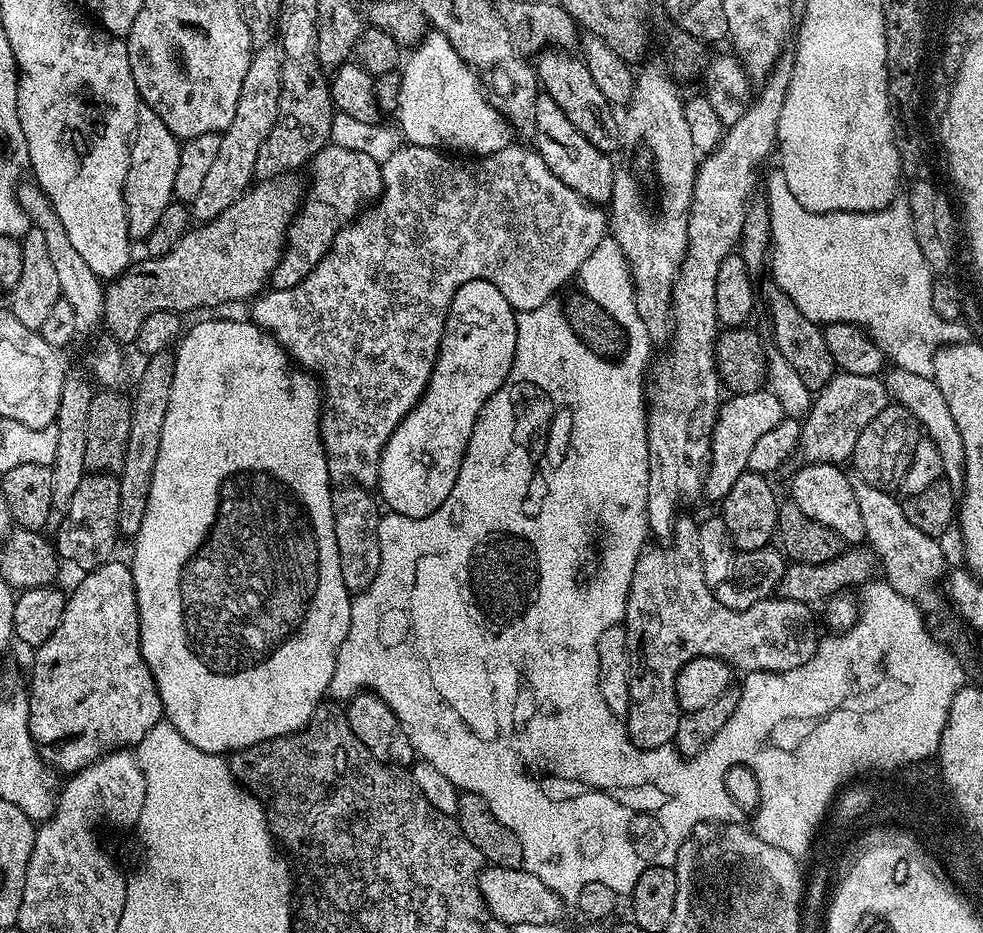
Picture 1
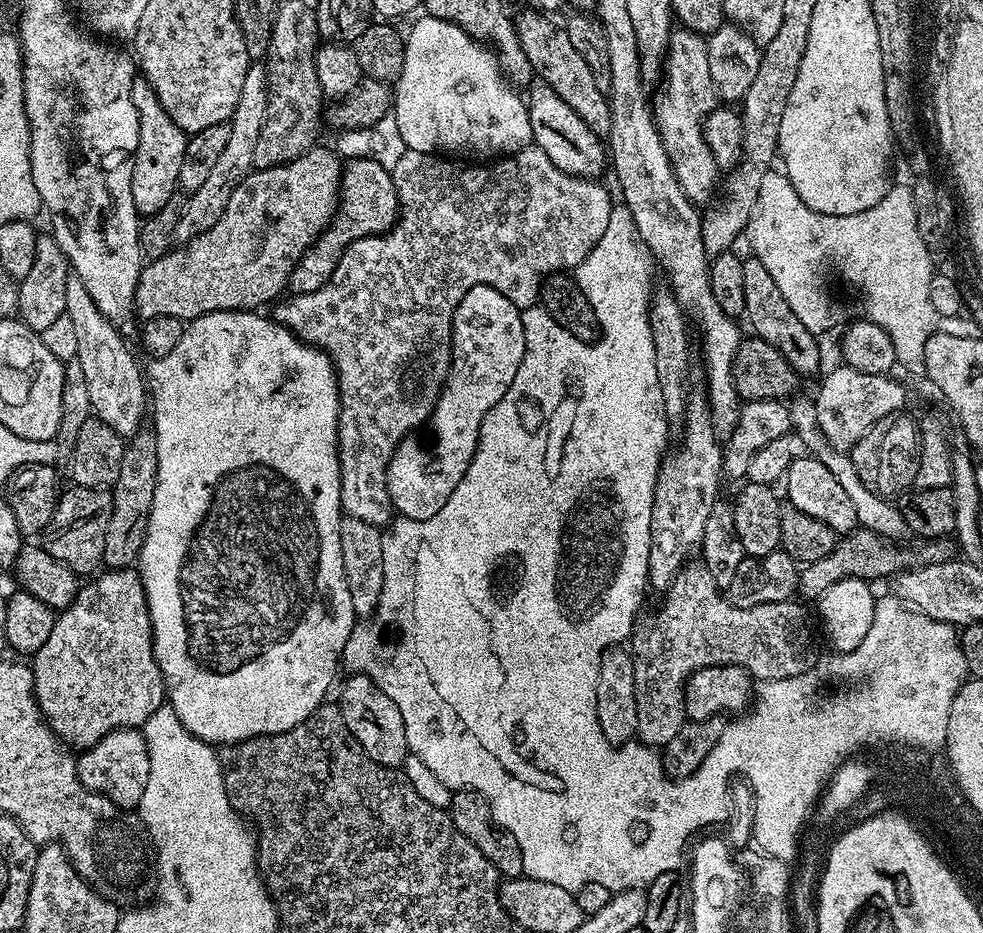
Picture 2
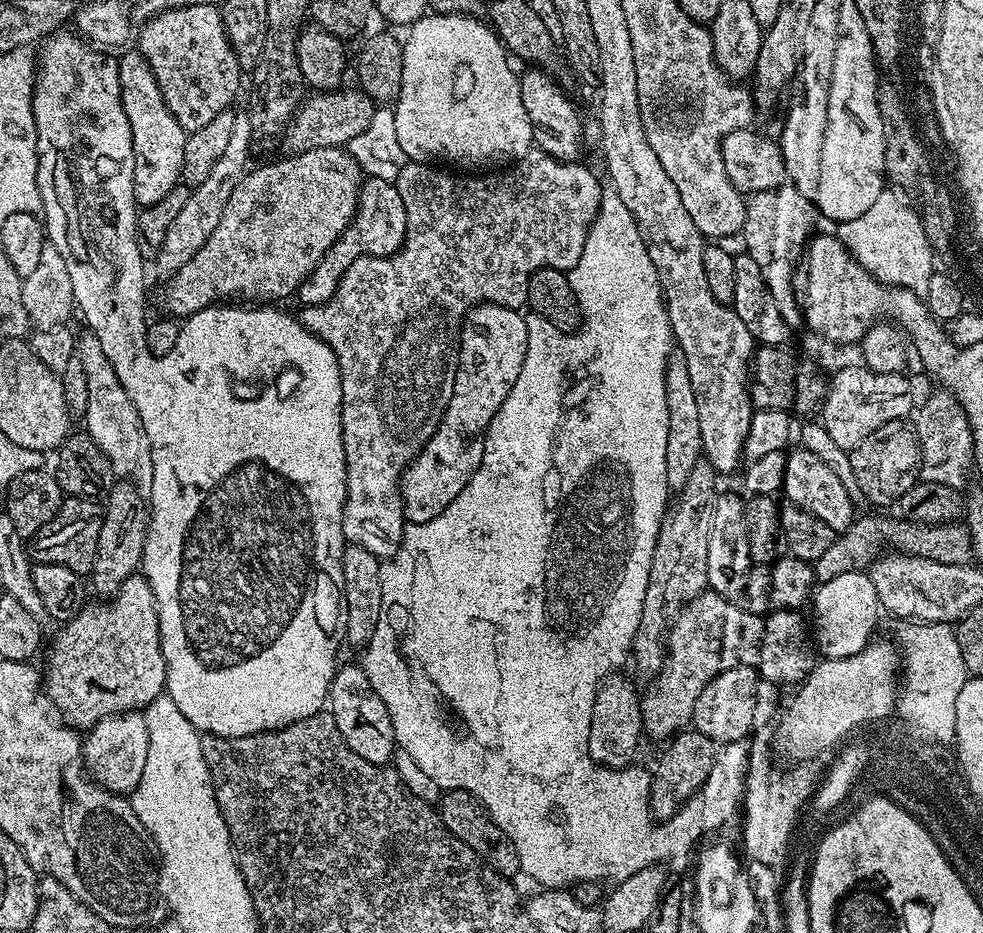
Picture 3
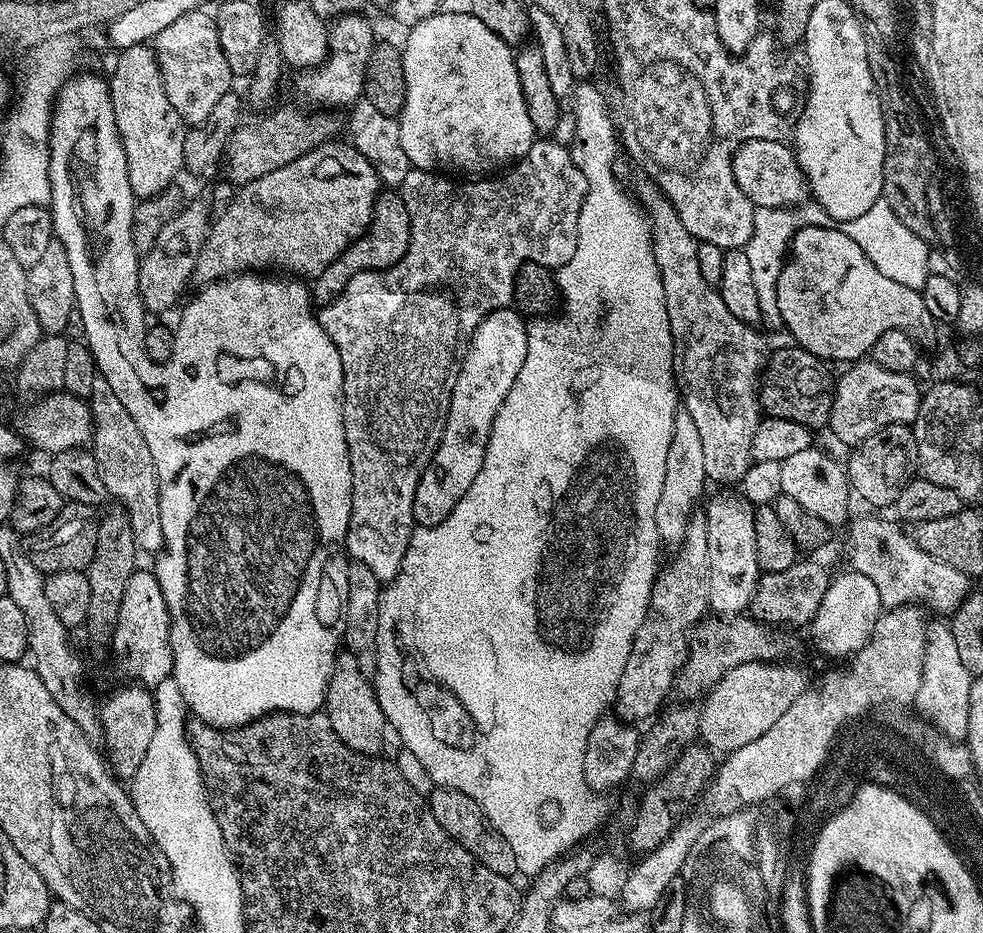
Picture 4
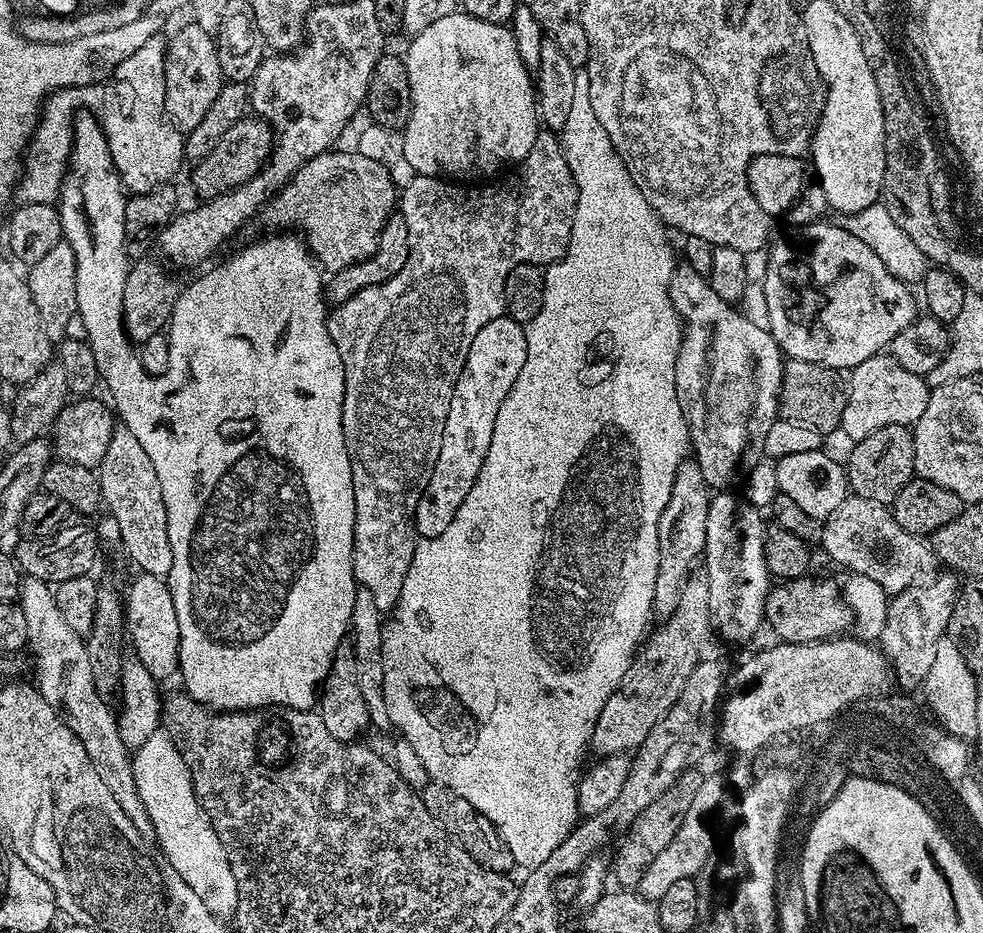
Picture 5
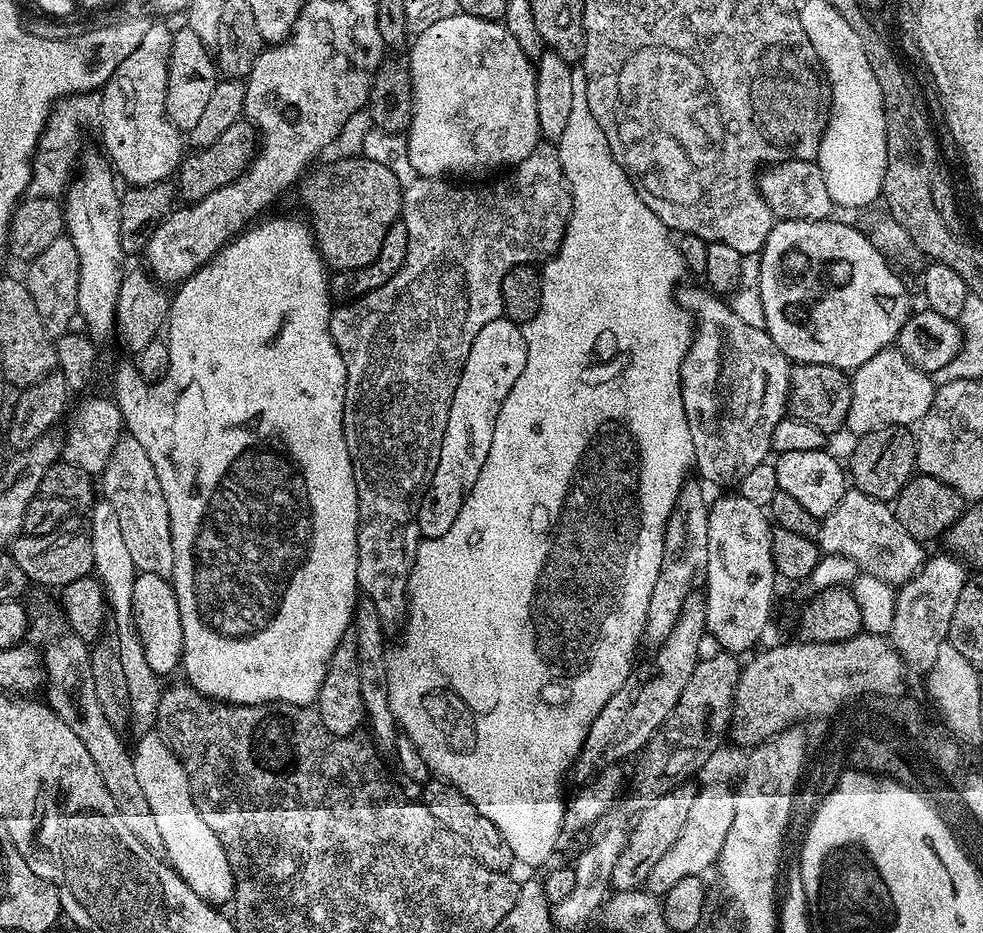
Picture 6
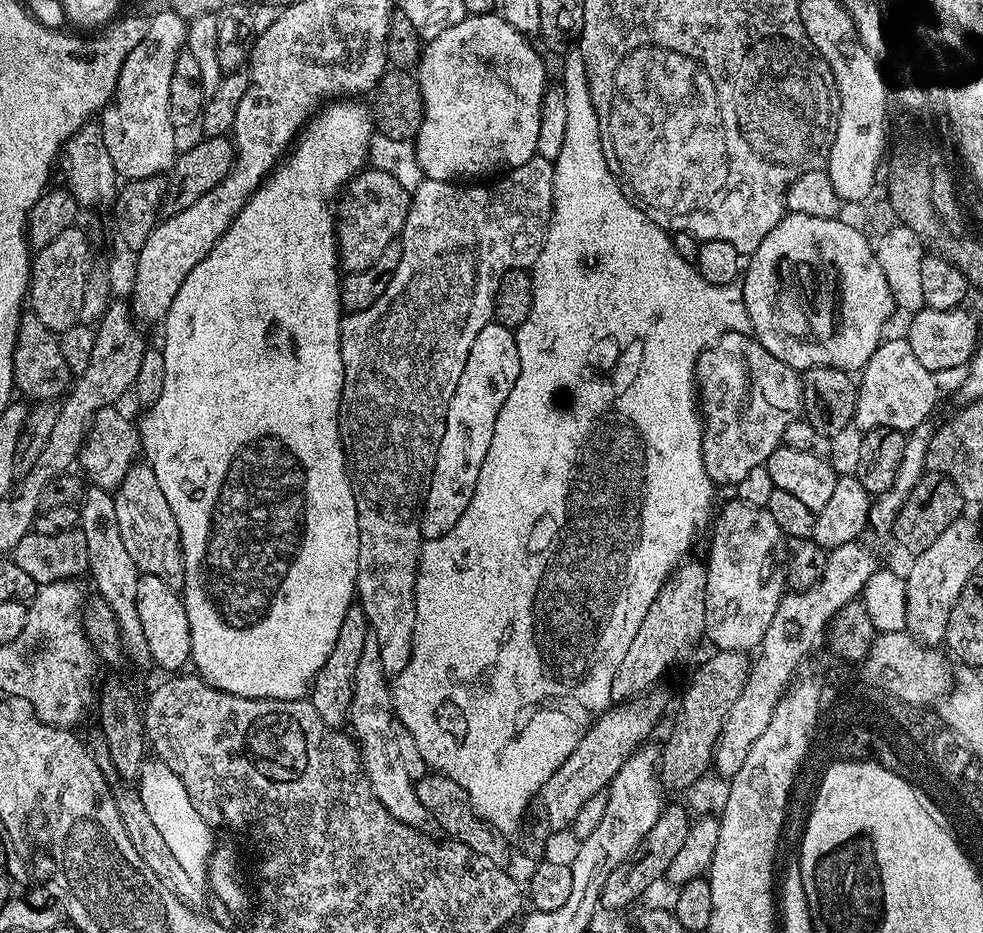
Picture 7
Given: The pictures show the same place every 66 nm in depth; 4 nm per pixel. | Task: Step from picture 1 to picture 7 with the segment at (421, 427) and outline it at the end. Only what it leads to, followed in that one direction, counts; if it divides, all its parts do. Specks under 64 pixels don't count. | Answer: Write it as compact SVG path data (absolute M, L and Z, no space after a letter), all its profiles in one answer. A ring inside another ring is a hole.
M495 322L487 324L478 338L474 338L470 358L466 358L462 378L458 378L458 390L454 390L454 398L450 398L442 446L438 446L434 474L420 510L420 534L424 540L446 534L454 522L466 514L466 506L470 506L478 482L478 470L482 470L482 462L490 450L490 438L494 438L498 410L502 410L502 402L506 402L506 394L510 394L519 373L515 331Z

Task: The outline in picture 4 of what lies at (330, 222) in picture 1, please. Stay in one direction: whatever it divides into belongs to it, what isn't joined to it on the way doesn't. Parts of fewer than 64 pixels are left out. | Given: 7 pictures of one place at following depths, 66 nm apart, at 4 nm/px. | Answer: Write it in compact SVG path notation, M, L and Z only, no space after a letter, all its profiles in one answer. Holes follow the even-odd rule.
M385 191L376 200L371 228L358 237L339 258L330 262L330 266L326 266L322 274L318 274L311 281L310 291L313 305L323 306L334 302L334 298L338 298L342 290L346 290L346 284L350 282L350 278L354 278L354 274L381 272L384 268L394 266L404 257L409 246L410 214L406 210L404 199L395 191Z

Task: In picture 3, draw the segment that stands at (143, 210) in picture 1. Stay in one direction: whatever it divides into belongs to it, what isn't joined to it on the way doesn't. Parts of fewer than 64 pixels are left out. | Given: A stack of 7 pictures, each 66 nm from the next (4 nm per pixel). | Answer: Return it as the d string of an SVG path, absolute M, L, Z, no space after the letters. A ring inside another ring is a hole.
M138 50L125 51L124 57L119 57L120 89L122 90L122 106L126 110L126 118L130 122L130 134L134 142L134 198L137 205L147 206L161 201L174 190L182 180L182 158L186 150L188 137L182 126L178 126L178 118L170 114L166 102L162 98L162 90L158 90L158 82L146 62L146 58Z

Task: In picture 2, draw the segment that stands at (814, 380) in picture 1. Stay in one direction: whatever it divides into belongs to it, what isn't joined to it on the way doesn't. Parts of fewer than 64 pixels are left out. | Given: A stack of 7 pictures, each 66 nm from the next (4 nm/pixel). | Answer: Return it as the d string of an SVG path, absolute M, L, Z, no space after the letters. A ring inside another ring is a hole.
M755 258L744 260L742 266L742 295L746 298L746 306L744 307L744 316L748 324L753 329L755 335L760 336L766 342L770 342L770 346L774 346L778 350L778 354L782 354L782 358L786 358L786 362L790 362L790 366L795 370L797 377L812 376L820 368L820 344L817 333L811 332L807 326L794 314L794 310L790 310L790 306L784 298L782 292L778 290L778 286L774 286L774 278L770 278L770 274L766 271L766 266L762 266L762 262Z

